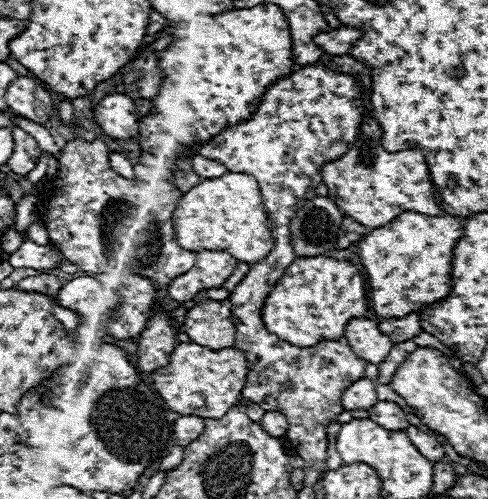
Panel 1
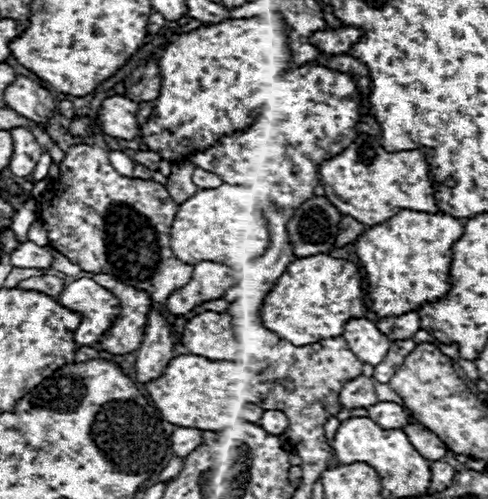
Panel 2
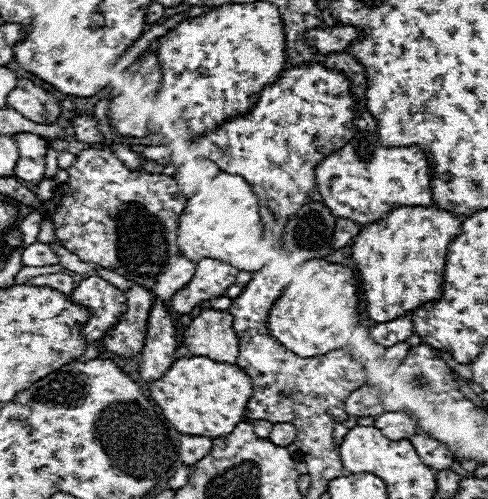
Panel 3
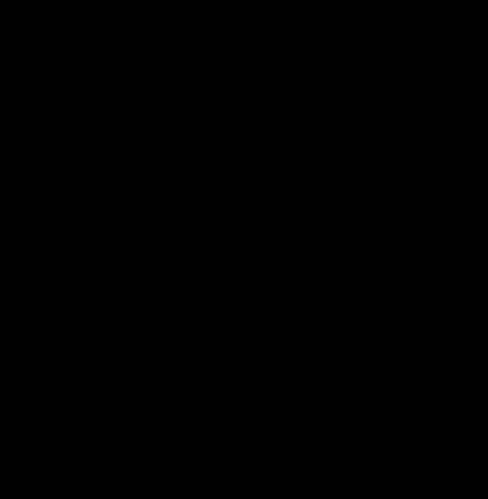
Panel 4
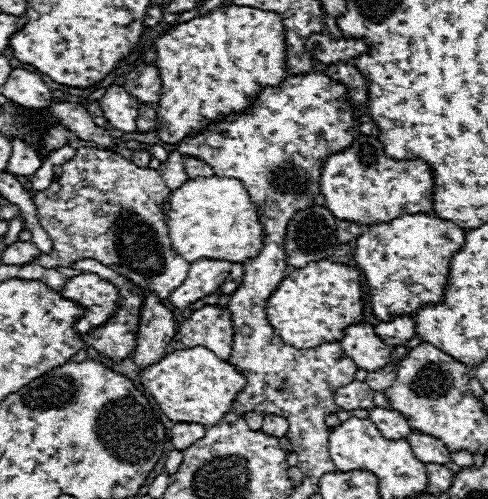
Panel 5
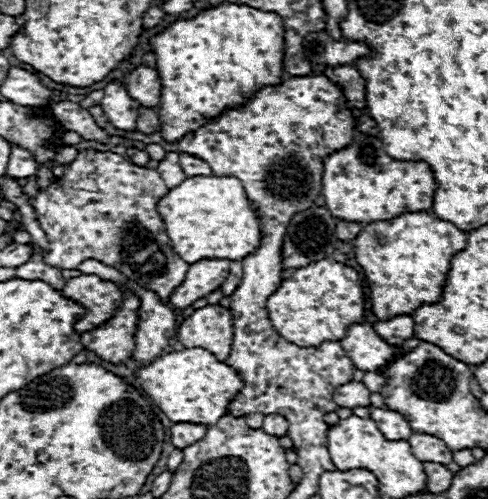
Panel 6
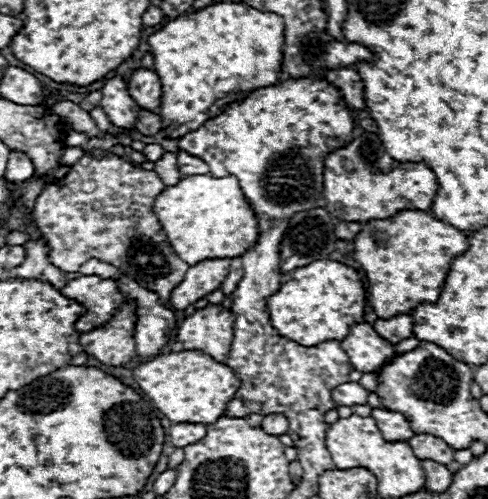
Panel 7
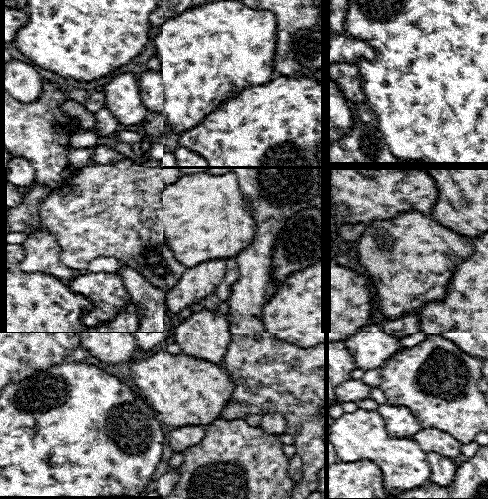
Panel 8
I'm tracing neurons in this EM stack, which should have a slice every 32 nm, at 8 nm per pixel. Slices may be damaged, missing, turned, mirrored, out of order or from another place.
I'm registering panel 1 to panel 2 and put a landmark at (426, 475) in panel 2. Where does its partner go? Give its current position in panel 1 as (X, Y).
(428, 476)

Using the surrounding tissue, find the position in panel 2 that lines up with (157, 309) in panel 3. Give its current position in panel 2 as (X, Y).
(153, 312)

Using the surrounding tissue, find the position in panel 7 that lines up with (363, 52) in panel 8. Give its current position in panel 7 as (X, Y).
(363, 58)

